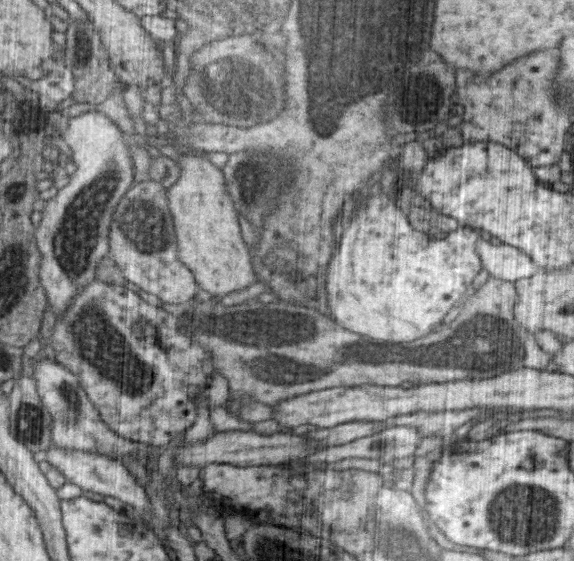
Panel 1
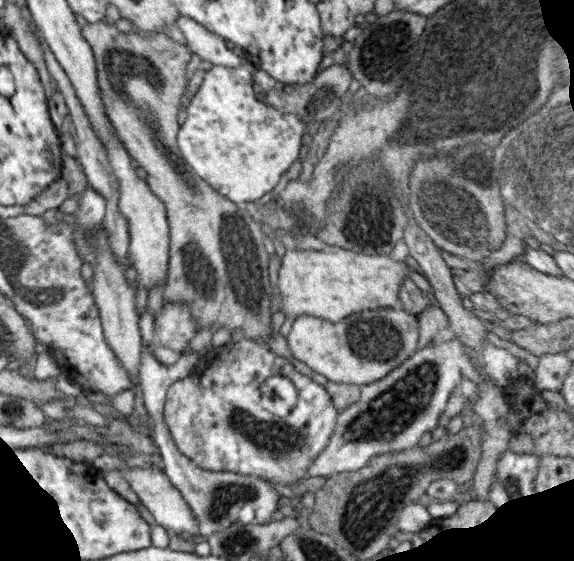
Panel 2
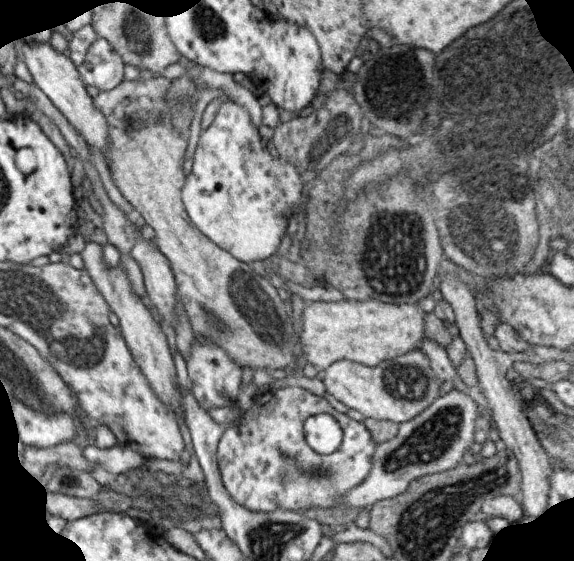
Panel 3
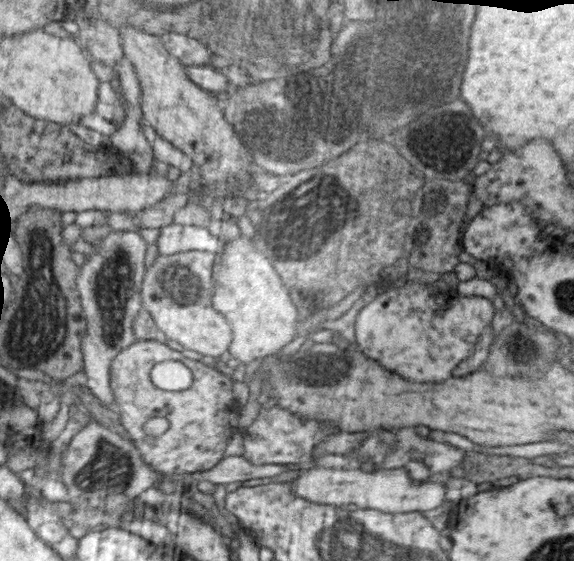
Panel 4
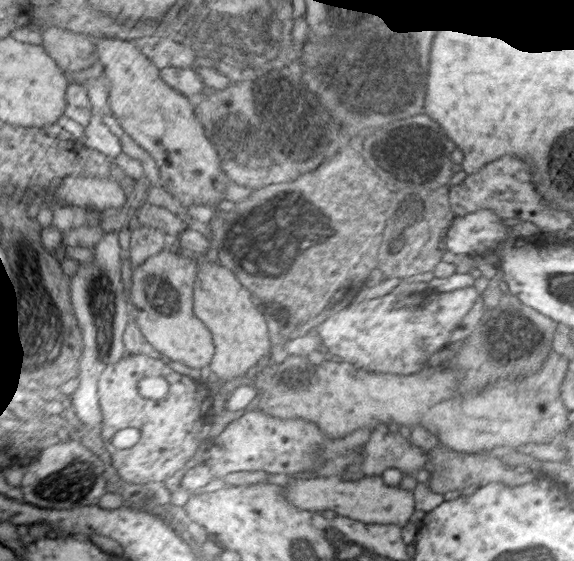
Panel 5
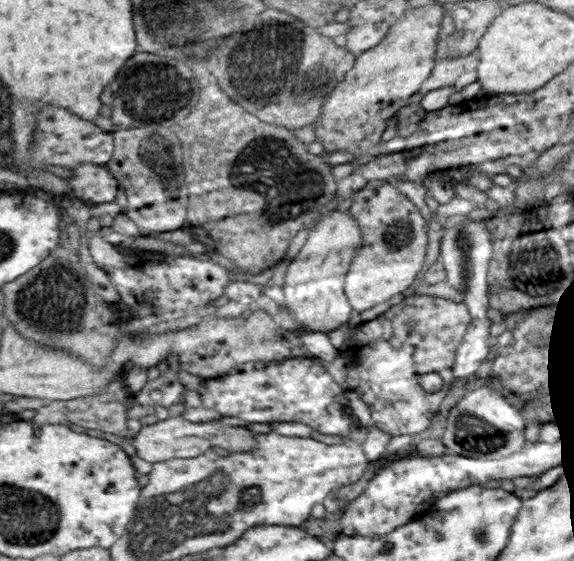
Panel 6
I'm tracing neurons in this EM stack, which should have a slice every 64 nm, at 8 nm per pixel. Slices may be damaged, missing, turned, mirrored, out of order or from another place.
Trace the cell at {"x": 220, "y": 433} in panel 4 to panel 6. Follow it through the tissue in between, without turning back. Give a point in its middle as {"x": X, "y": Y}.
{"x": 422, "y": 335}

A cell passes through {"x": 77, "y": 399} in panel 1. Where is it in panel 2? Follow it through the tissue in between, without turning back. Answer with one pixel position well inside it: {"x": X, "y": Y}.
{"x": 218, "y": 503}

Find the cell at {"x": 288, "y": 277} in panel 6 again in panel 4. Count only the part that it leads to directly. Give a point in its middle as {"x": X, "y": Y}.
{"x": 245, "y": 291}

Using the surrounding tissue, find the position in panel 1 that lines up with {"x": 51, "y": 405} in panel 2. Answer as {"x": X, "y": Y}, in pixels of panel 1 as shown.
{"x": 203, "y": 535}

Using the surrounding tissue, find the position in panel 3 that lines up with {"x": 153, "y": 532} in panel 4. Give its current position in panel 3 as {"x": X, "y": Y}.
{"x": 185, "y": 543}

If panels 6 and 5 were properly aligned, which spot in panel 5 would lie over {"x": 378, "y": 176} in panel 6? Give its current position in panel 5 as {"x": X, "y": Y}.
{"x": 169, "y": 233}

